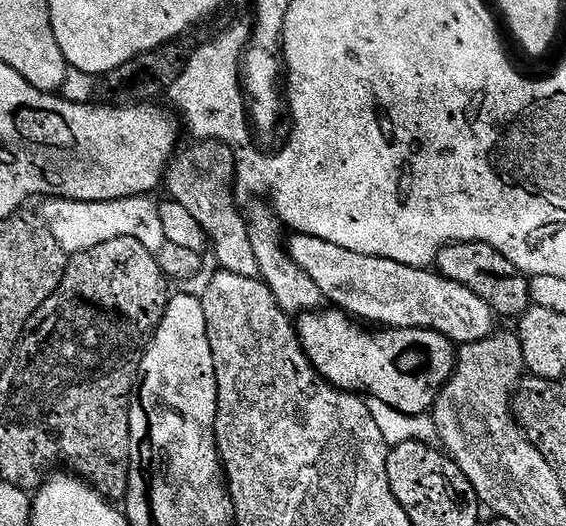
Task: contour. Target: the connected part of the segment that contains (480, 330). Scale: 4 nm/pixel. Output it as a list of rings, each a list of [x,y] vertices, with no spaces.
[[[294,234],[287,243],[287,250],[295,265],[319,285],[322,296],[329,299],[334,308],[340,309],[346,315],[357,321],[364,321],[369,325],[380,325],[385,329],[423,329],[437,331],[446,335],[454,344],[464,345],[477,343],[494,334],[493,322],[495,316],[491,308],[469,289],[457,285],[451,280],[429,269],[418,269],[399,265],[390,259],[382,259],[375,255],[360,255],[351,253],[347,249],[339,249],[339,245],[331,245],[327,241],[319,241],[319,237]]]

